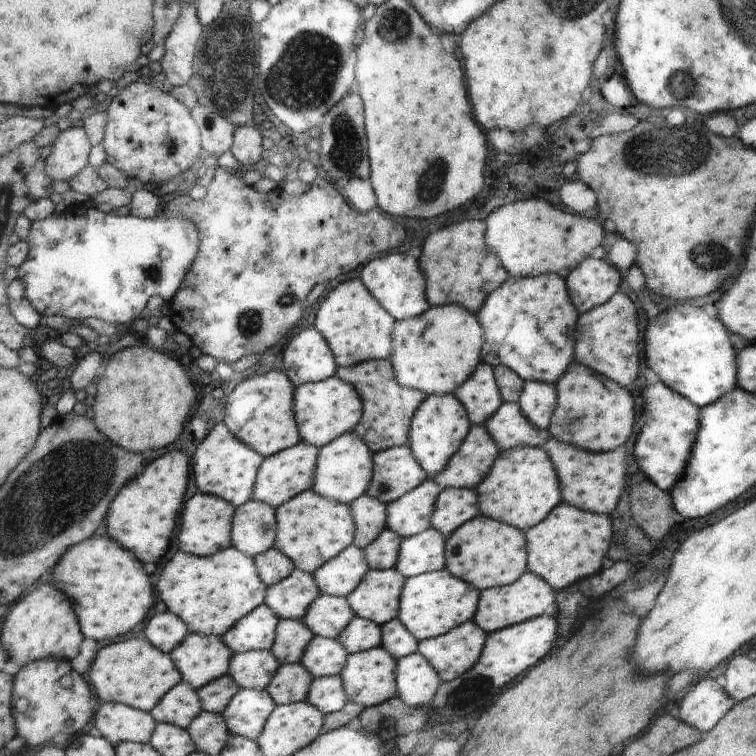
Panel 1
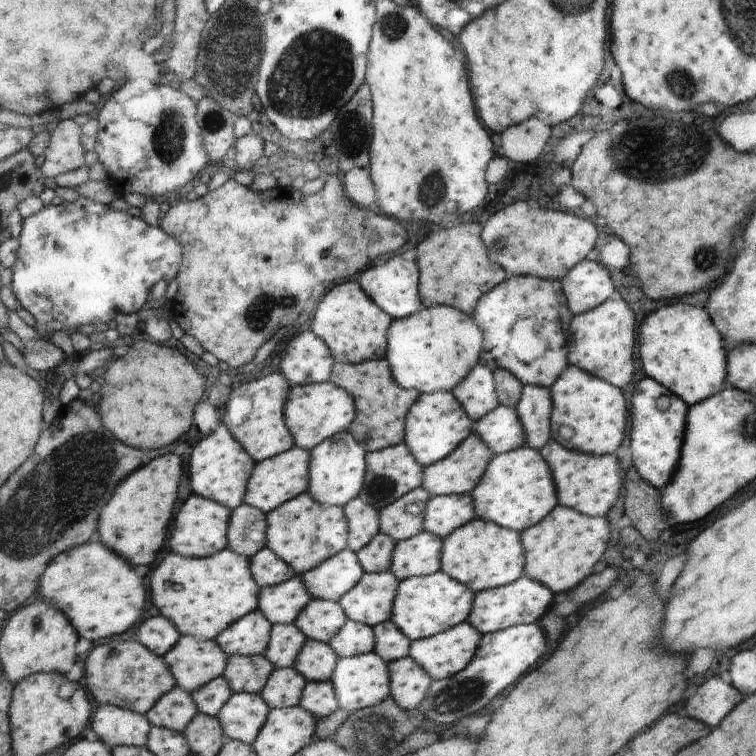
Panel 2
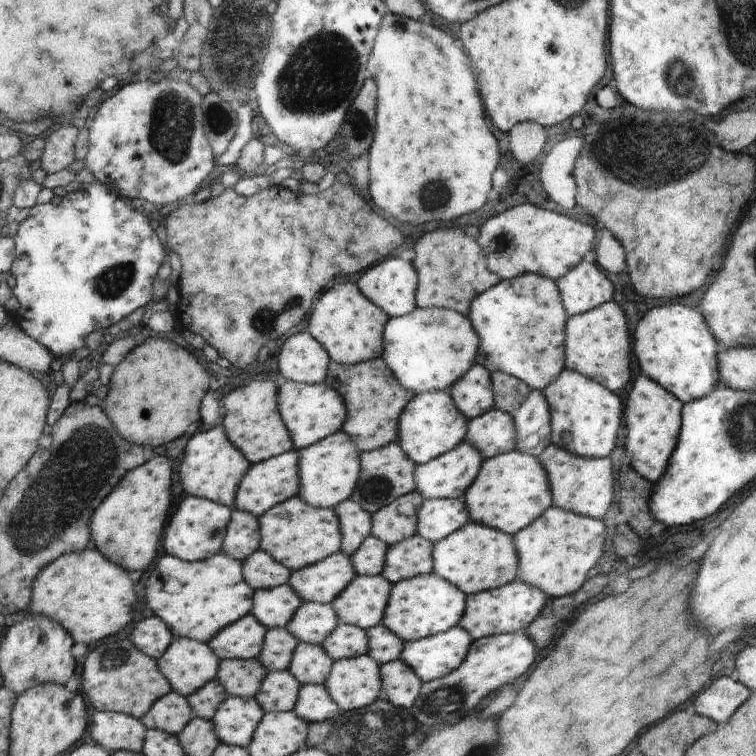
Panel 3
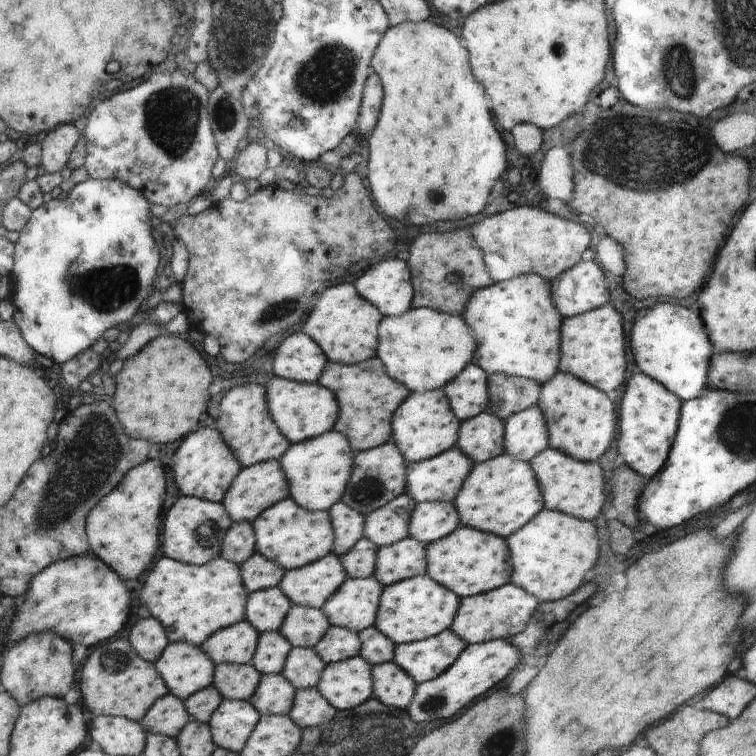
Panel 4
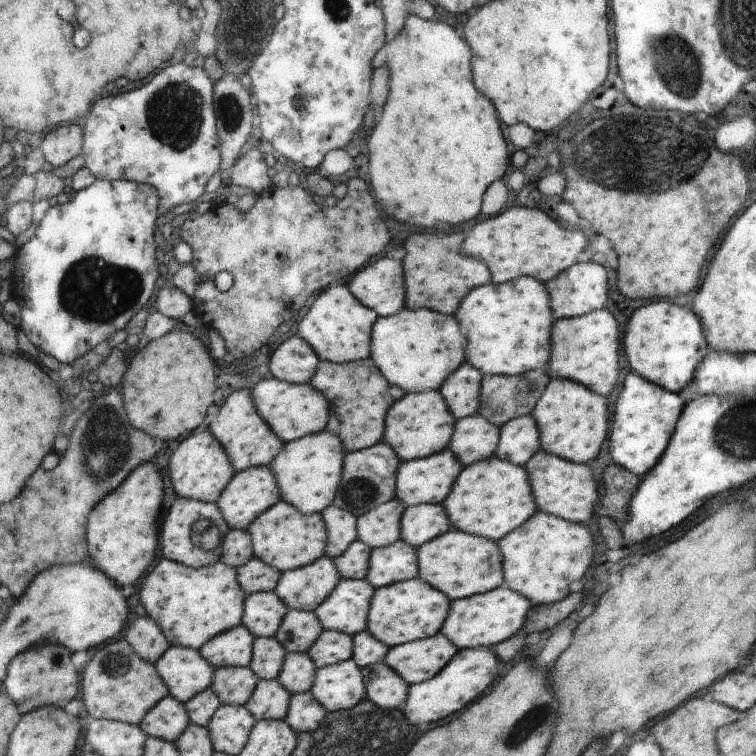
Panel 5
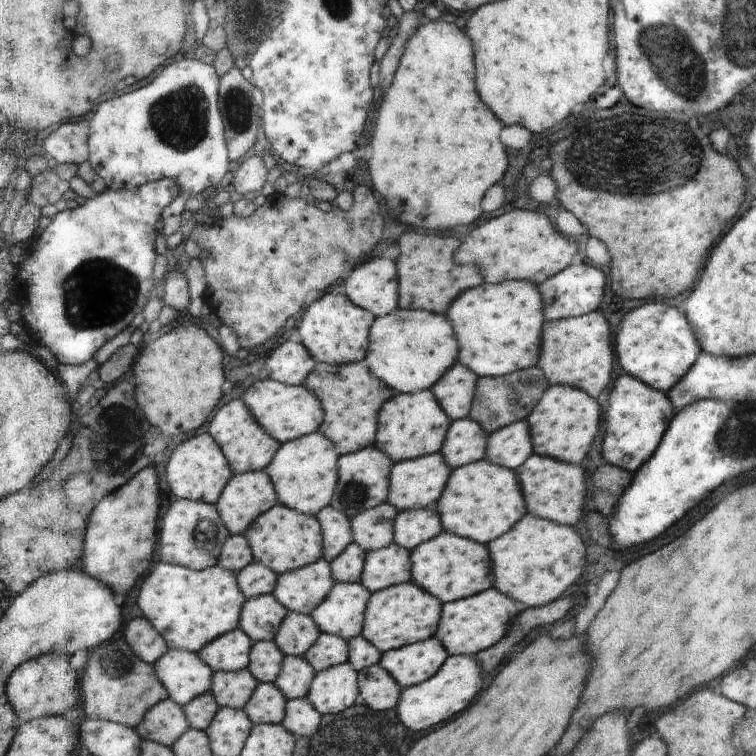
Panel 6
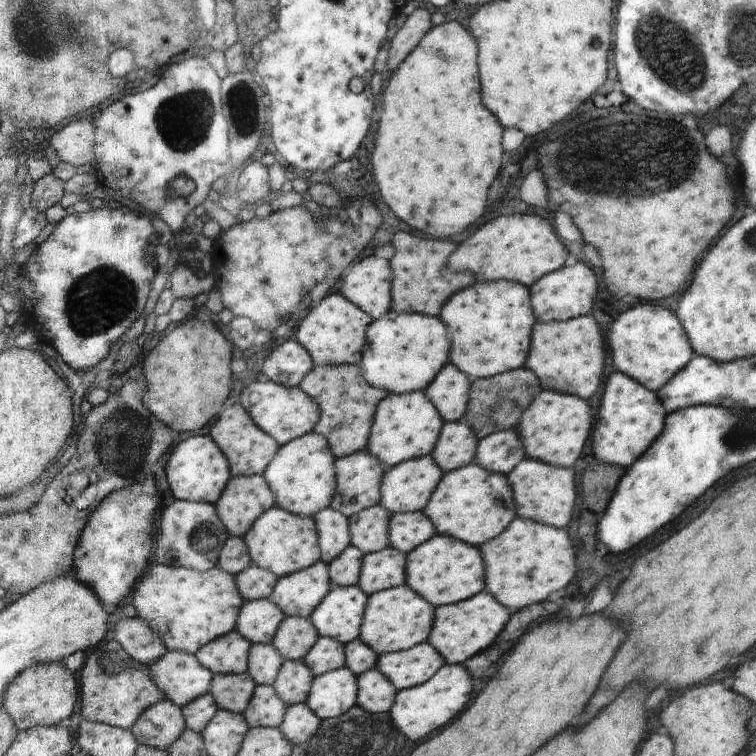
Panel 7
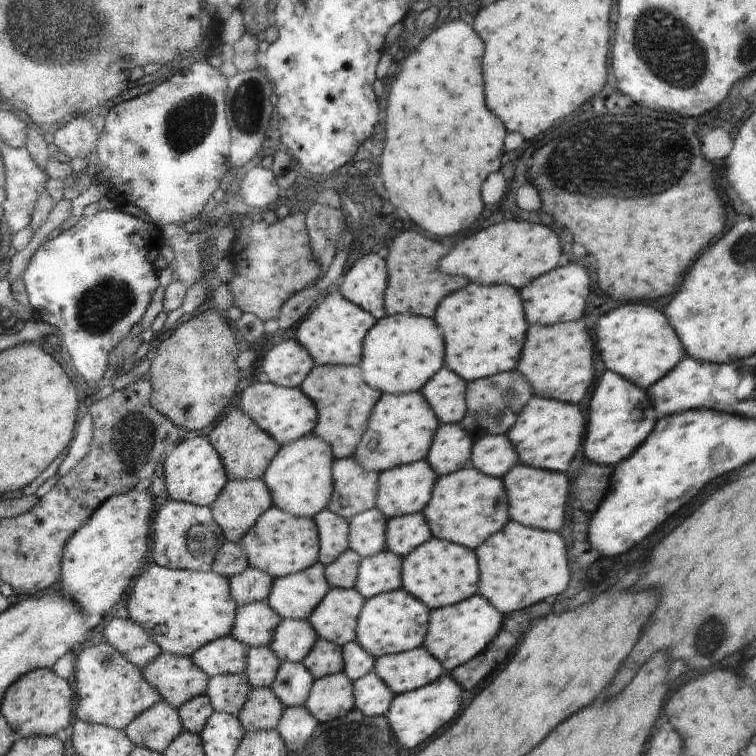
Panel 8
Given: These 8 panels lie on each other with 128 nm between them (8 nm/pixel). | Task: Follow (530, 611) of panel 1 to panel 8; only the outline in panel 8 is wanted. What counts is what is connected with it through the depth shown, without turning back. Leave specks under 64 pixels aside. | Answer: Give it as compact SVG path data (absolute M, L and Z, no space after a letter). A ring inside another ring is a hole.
M479 594L452 606L431 609L427 636L423 642L424 650L443 663L443 669L449 673L457 666L478 657L495 640L496 634L503 628L504 618L504 614L500 614L488 599Z

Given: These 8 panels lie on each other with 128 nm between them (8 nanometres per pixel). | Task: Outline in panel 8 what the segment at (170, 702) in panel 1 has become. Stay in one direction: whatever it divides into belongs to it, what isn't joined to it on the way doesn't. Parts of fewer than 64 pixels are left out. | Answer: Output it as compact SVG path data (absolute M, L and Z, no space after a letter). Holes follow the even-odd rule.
M167 701L143 713L127 730L137 746L166 753L186 731L180 712Z

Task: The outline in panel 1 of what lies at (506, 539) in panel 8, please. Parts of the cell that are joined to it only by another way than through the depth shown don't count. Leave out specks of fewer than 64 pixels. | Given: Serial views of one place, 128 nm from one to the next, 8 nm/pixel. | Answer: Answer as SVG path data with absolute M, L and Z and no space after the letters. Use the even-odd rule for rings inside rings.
M562 502L555 510L556 514L551 514L524 534L527 540L527 571L546 579L558 592L574 582L594 577L602 568L602 560L612 540L612 522L610 515L578 510L570 503Z

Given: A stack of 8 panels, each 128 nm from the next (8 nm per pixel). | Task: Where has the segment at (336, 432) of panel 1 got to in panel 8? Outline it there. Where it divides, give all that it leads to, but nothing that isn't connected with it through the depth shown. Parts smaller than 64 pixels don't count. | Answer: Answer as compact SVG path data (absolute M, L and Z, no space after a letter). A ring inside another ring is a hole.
M256 382L242 392L239 408L280 445L291 445L301 437L313 433L318 425L318 408L298 387L282 387L274 383Z

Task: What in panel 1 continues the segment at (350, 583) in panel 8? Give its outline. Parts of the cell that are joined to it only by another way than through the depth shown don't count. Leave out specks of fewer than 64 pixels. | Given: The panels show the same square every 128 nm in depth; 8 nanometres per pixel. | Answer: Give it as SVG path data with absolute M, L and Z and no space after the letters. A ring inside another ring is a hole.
M386 528L365 550L371 569L392 569L399 563L404 538Z

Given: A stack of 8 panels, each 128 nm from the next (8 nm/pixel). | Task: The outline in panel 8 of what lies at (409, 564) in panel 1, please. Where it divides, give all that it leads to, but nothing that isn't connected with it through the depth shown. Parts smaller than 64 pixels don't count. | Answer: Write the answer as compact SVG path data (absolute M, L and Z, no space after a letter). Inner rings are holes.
M384 550L374 557L363 557L357 590L367 600L403 587L403 558Z

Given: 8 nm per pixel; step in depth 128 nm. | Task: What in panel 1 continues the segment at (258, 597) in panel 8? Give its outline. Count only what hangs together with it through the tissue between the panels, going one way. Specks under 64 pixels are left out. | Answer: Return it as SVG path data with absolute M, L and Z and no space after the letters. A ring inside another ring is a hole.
M276 548L269 549L267 553L254 558L259 578L267 587L284 581L295 570L295 564Z

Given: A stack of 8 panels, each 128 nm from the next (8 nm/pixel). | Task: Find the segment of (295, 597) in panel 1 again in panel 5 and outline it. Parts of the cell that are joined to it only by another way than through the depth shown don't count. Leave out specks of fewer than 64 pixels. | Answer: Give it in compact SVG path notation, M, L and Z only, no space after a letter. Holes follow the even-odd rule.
M275 591L249 594L243 606L243 625L255 637L275 637L288 611Z

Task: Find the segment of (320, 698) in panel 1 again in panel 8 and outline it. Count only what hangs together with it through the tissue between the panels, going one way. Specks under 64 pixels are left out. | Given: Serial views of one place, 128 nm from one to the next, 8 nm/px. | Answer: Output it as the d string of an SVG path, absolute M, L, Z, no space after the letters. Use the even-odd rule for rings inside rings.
M306 705L288 707L279 722L278 732L288 747L289 753L302 752L319 727L317 720L307 710Z

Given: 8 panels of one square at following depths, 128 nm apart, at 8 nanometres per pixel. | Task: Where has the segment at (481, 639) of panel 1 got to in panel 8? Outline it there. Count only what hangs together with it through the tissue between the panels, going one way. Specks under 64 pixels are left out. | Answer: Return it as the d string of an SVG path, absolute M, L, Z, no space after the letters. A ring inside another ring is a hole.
M423 646L411 651L376 657L373 672L395 695L430 685L446 674L443 663L428 654Z

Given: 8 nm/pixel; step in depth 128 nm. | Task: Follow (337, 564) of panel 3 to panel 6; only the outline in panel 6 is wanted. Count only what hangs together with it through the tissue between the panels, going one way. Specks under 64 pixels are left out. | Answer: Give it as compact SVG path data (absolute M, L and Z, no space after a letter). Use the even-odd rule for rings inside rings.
M323 556L311 565L279 574L273 595L287 611L311 615L334 586L331 563Z

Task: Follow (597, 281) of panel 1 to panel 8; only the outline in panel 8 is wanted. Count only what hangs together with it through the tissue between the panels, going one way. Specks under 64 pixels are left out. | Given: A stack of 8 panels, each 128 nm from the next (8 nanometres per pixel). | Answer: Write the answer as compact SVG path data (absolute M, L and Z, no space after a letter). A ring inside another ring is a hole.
M569 262L564 268L556 267L524 286L524 302L528 302L529 325L552 326L561 322L582 319L586 298L590 294L590 276L584 266Z

